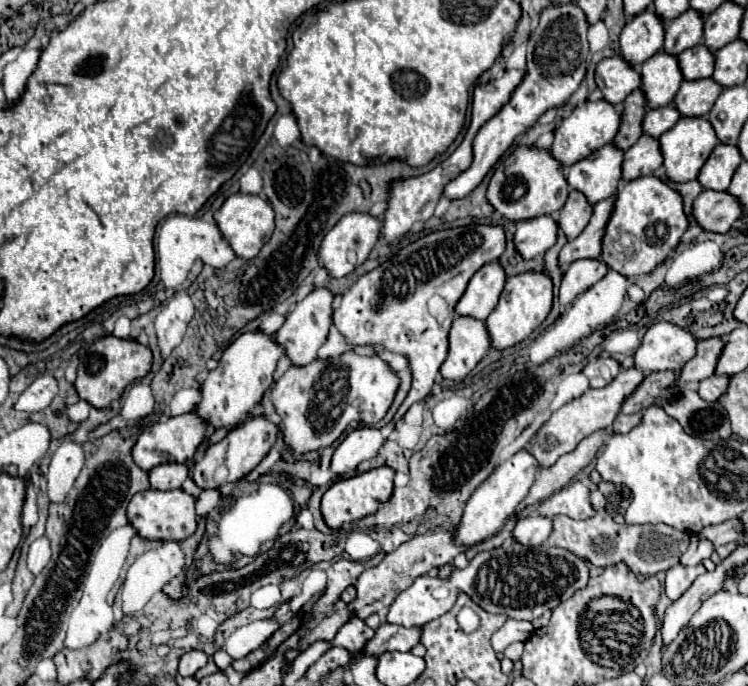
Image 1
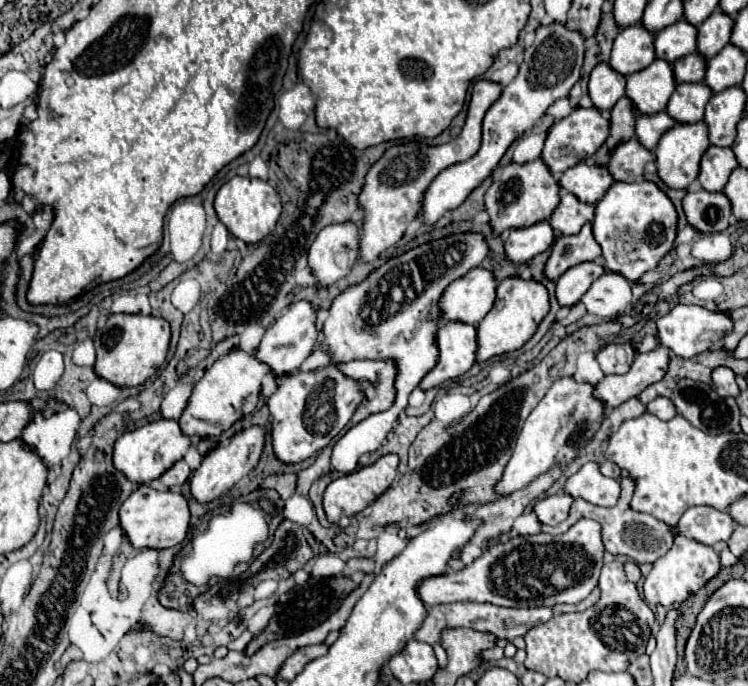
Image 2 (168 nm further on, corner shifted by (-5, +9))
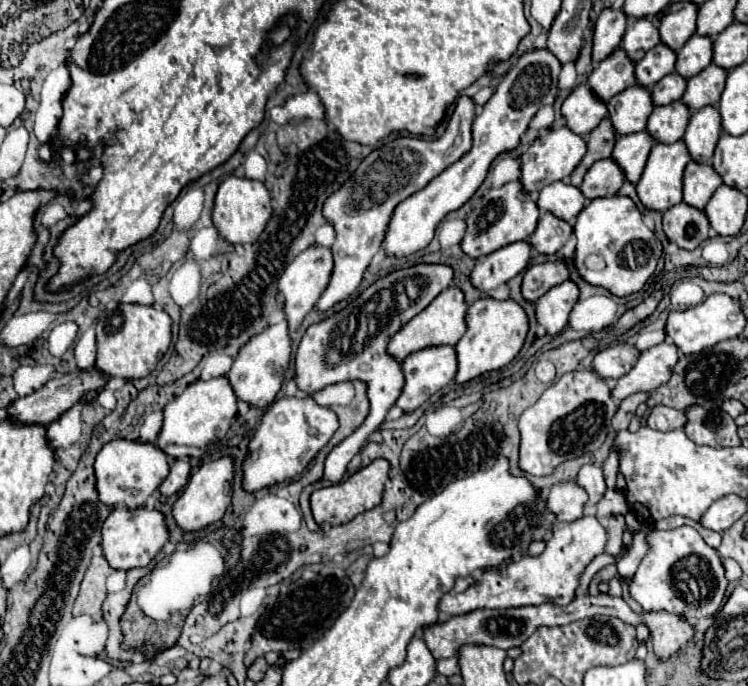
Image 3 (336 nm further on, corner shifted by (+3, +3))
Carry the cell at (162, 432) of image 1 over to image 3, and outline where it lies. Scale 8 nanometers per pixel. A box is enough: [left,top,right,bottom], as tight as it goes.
[95,440,167,510]

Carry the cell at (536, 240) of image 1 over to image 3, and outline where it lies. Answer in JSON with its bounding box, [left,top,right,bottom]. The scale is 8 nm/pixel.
[469,242,531,292]

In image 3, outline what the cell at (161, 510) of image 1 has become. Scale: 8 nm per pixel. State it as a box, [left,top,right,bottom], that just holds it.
[101,508,169,572]

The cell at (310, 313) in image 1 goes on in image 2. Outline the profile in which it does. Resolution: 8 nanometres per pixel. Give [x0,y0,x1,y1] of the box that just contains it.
[257,300,319,376]

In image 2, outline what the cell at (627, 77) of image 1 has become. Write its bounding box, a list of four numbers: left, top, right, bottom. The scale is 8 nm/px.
[589,62,627,112]

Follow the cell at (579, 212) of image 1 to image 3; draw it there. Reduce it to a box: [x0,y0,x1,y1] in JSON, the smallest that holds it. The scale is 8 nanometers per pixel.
[529,212,573,254]

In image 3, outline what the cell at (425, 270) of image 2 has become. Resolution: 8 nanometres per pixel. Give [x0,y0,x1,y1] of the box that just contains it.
[293,264,453,484]

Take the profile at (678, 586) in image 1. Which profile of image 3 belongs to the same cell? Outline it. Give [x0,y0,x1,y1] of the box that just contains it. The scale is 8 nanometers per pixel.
[629,526,729,620]

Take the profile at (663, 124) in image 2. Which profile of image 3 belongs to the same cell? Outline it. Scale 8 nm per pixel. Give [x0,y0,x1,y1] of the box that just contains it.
[611,130,653,184]

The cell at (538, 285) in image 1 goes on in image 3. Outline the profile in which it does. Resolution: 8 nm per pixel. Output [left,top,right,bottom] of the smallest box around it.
[455,298,529,384]

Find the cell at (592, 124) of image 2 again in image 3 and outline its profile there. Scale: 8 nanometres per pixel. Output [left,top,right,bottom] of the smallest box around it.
[519,126,587,194]

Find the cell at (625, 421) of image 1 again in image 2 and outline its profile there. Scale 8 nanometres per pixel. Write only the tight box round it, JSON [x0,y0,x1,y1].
[645,398,675,420]

